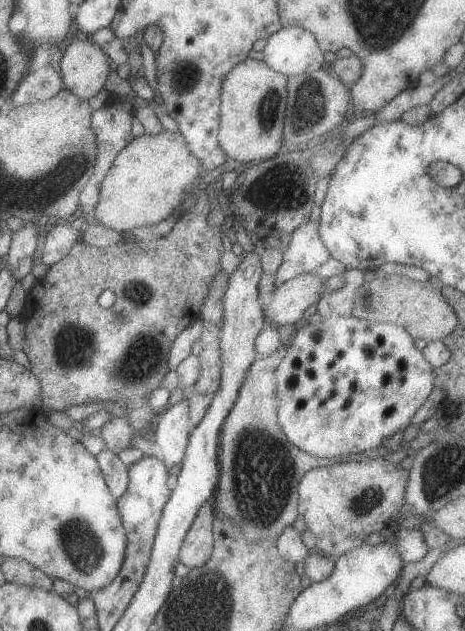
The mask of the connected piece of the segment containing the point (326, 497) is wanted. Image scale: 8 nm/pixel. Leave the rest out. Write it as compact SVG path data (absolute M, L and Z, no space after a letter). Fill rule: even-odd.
M385 458L365 459L363 462L336 462L327 467L309 470L299 484L298 515L306 523L306 530L315 535L315 551L339 558L348 551L361 547L370 534L379 533L404 502L408 470L390 464Z

